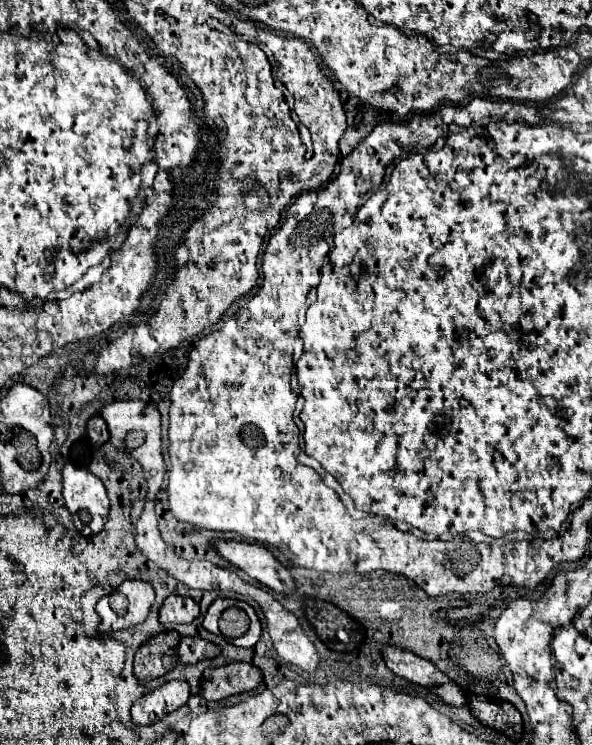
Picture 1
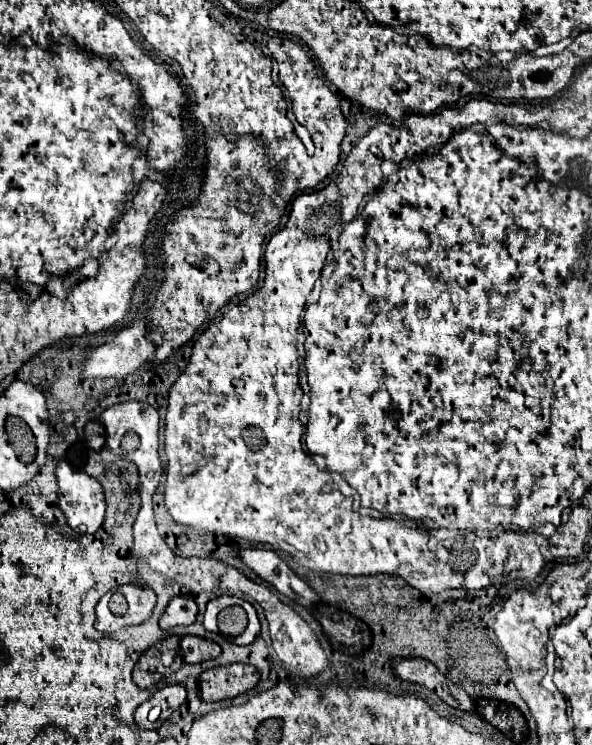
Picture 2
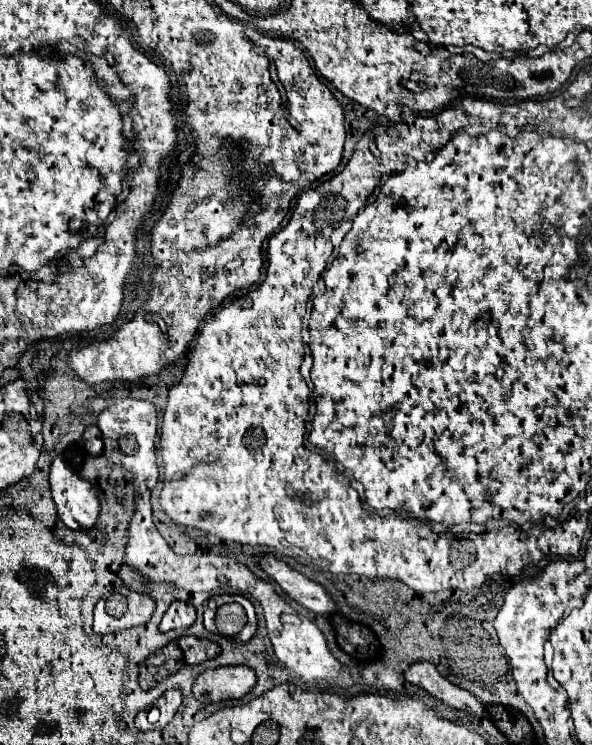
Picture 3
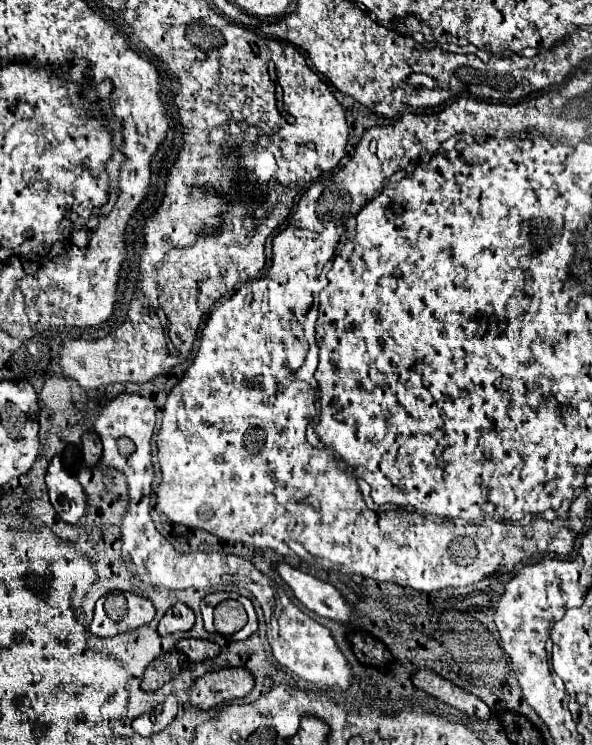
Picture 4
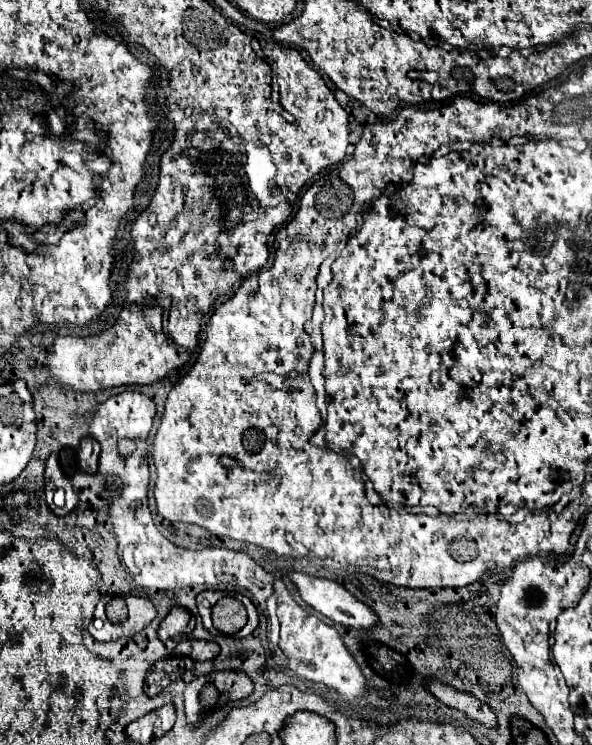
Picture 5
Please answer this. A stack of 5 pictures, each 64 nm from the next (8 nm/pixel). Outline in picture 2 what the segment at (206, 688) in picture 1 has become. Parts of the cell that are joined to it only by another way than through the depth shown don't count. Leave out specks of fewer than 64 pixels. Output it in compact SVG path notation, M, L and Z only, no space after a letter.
M228 664L210 668L200 674L200 698L202 700L228 700L252 690L260 680L260 674L250 664Z

